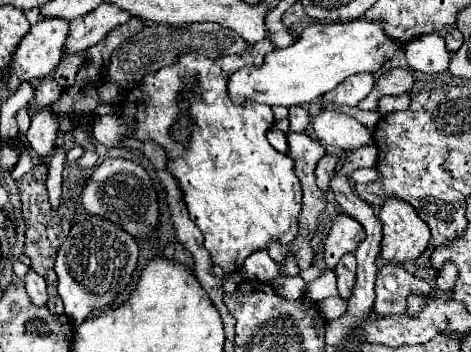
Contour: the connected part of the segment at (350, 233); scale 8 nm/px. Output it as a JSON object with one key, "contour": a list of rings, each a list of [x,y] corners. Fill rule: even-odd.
{"contour":[[[339,213],[333,219],[331,231],[325,239],[325,263],[327,269],[335,269],[337,261],[343,257],[343,253],[355,251],[357,245],[365,239],[365,231],[363,227],[353,221],[349,215]]]}

